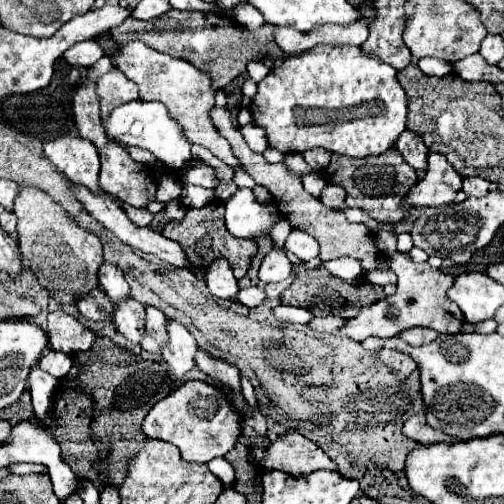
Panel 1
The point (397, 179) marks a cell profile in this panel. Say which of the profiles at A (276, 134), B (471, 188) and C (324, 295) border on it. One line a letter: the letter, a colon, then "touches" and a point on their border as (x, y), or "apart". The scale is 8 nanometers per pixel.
A: touches (361, 157)
B: apart
C: apart

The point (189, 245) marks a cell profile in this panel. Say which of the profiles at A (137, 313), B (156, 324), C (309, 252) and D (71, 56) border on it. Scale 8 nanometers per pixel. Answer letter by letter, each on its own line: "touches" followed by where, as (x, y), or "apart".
A: apart
B: apart
C: apart
D: apart

